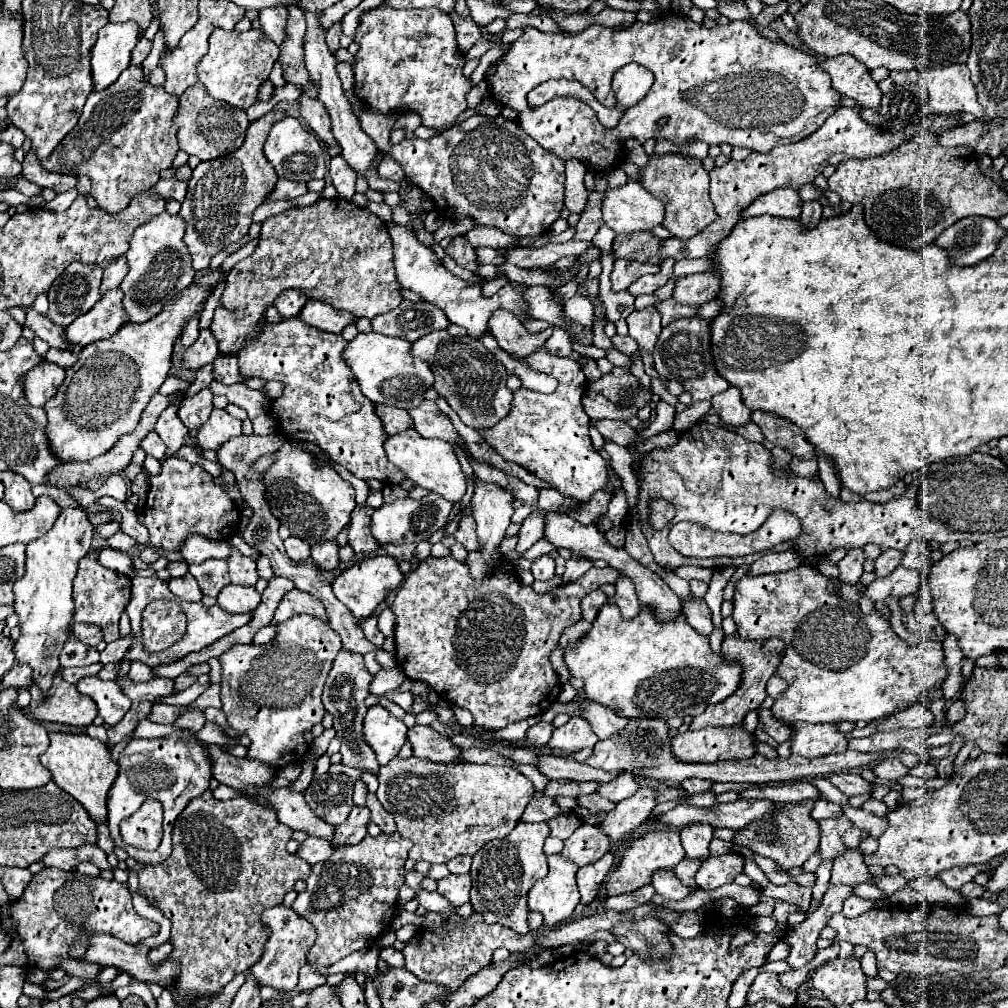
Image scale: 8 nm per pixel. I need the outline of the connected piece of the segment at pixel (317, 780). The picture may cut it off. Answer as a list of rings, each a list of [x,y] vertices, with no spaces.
[[[325,772],[313,776],[313,782],[305,790],[305,800],[319,818],[325,818],[333,826],[339,826],[351,812],[351,794],[353,780],[349,776]]]

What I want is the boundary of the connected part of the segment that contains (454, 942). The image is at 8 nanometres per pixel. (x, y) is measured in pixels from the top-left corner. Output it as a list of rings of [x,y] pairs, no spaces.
[[[477,912],[467,918],[467,930],[453,928],[449,924],[449,932],[453,934],[453,938],[449,938],[449,942],[437,942],[437,938],[433,938],[431,934],[417,934],[415,938],[411,938],[407,942],[407,946],[403,948],[405,968],[425,982],[441,982],[441,984],[445,984],[447,990],[457,990],[469,976],[473,976],[477,970],[485,968],[487,964],[491,964],[491,954],[499,946],[505,946],[509,952],[533,952],[533,954],[537,954],[537,962],[541,966],[545,966],[553,960],[553,948],[539,948],[535,942],[535,934],[521,936],[507,926],[485,924],[481,914],[477,914]]]

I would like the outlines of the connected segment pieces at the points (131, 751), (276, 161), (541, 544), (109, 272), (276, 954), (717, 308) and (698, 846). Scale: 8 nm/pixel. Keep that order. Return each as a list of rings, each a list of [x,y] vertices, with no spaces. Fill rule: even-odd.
[[[173,734],[159,740],[132,740],[119,756],[119,774],[107,796],[107,824],[111,830],[111,838],[117,848],[123,848],[131,858],[143,860],[147,864],[159,864],[171,854],[171,830],[173,822],[181,814],[181,810],[189,804],[191,798],[197,798],[201,792],[209,788],[211,778],[211,762],[207,758],[201,742],[189,734]],[[147,798],[157,798],[163,804],[163,840],[161,846],[153,852],[145,852],[133,846],[127,846],[119,836],[119,822],[131,816]]]
[[[291,116],[277,122],[271,128],[267,142],[265,142],[265,156],[273,164],[277,176],[287,178],[287,180],[309,182],[313,178],[323,178],[327,172],[327,164],[325,164],[325,156],[323,156],[319,138],[315,136],[315,132],[311,132],[307,126],[303,126],[297,118],[291,118]]]
[[[541,539],[536,542],[522,557],[527,558],[527,560],[533,562],[538,557],[551,553],[557,548],[545,539]]]
[[[119,256],[119,258],[117,258],[113,264],[109,264],[109,266],[105,268],[105,272],[103,272],[101,296],[103,296],[103,294],[107,294],[109,290],[117,288],[117,286],[121,284],[121,280],[125,278],[127,270],[129,270],[129,266],[127,266],[127,262],[125,262],[125,256]]]
[[[283,904],[265,910],[263,912],[263,922],[271,930],[269,944],[265,946],[265,954],[261,956],[261,960],[255,966],[251,966],[247,970],[247,974],[251,974],[257,980],[259,986],[273,986],[273,988],[279,988],[279,990],[293,990],[297,986],[301,966],[307,964],[307,954],[309,954],[309,948],[313,946],[313,940],[317,938],[317,930],[309,920],[299,916],[295,910],[285,908]]]
[[[715,298],[715,300],[711,300],[711,302],[703,304],[703,306],[699,306],[697,316],[699,316],[699,318],[705,318],[705,320],[713,320],[719,312],[721,312],[721,300]]]
[[[689,824],[681,828],[681,844],[687,852],[687,858],[707,858],[711,838],[713,826],[707,824]]]

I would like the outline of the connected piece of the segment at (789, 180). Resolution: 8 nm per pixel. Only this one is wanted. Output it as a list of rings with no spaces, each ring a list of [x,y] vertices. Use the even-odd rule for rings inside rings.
[[[859,106],[855,108],[839,108],[835,114],[831,114],[825,124],[813,132],[811,136],[795,142],[795,144],[781,144],[771,148],[771,152],[767,154],[759,154],[759,152],[751,152],[747,156],[747,160],[729,160],[725,166],[715,166],[709,176],[711,176],[711,202],[715,212],[719,214],[719,218],[707,226],[701,234],[681,240],[681,238],[667,238],[661,240],[661,250],[659,256],[661,260],[665,258],[673,258],[673,260],[683,260],[683,258],[703,258],[713,254],[713,250],[717,248],[717,242],[721,242],[721,238],[725,238],[733,226],[741,220],[741,212],[745,210],[745,206],[749,206],[749,202],[753,202],[757,196],[767,194],[775,188],[795,188],[799,190],[803,184],[813,182],[813,178],[817,174],[823,172],[823,168],[827,164],[839,164],[841,160],[849,160],[849,158],[873,158],[879,154],[885,154],[893,148],[897,148],[899,144],[903,144],[905,140],[909,140],[915,134],[921,132],[933,132],[933,134],[941,134],[953,126],[957,126],[957,114],[945,116],[945,118],[937,118],[937,116],[929,116],[927,120],[923,120],[923,124],[919,126],[911,126],[907,130],[901,130],[901,134],[881,134],[881,130],[873,130],[873,126],[869,126],[865,120],[861,120],[859,116]]]

